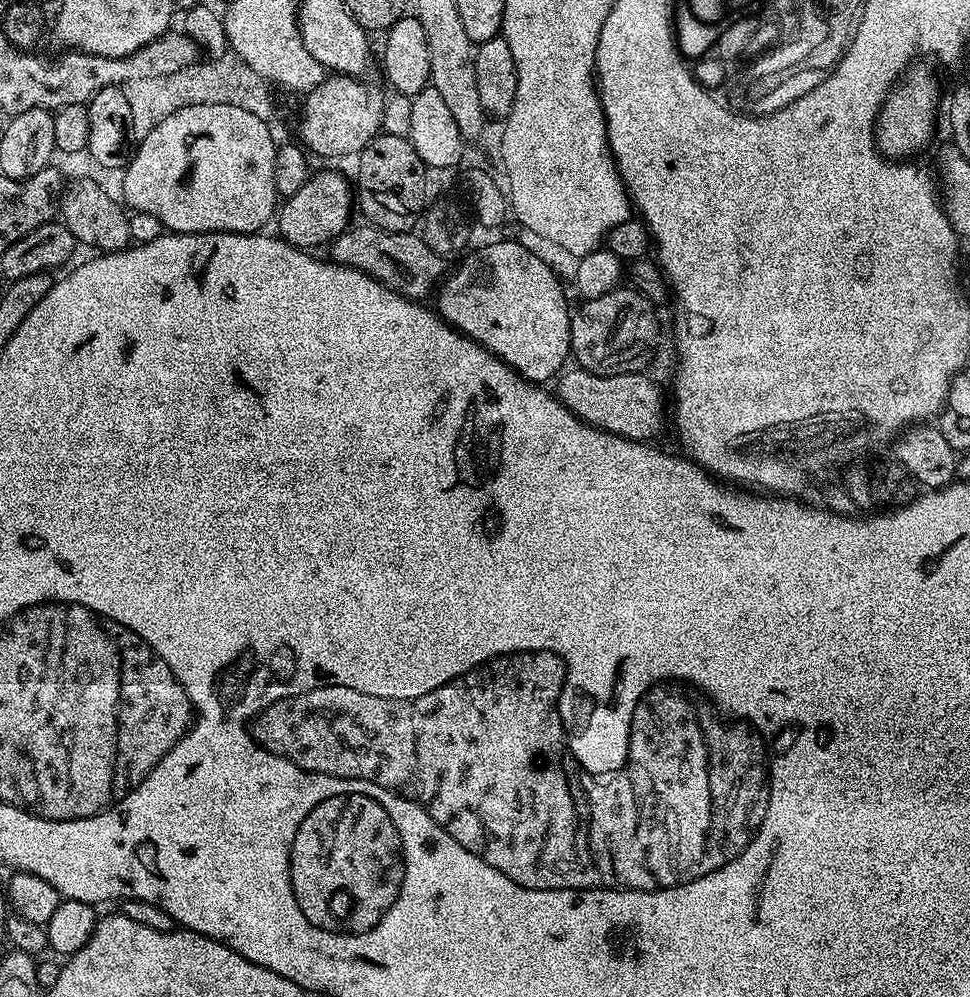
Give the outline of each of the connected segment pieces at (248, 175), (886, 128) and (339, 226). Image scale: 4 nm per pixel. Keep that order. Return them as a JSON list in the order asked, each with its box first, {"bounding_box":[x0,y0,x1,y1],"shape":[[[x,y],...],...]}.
[{"bounding_box":[123,105,278,234],"shape":[[[188,105],[185,108],[178,109],[174,113],[159,122],[158,126],[150,130],[139,141],[138,147],[131,153],[130,159],[123,169],[124,175],[124,200],[123,203],[131,209],[133,213],[152,214],[162,222],[169,233],[177,232],[246,232],[256,234],[261,231],[260,228],[268,219],[270,221],[278,212],[278,197],[276,187],[274,186],[274,158],[278,147],[278,140],[272,137],[269,121],[258,118],[254,113],[248,110],[242,110],[239,106],[230,105]]]},{"bounding_box":[876,72,938,160],"shape":[[[922,72],[907,76],[889,92],[876,120],[877,148],[889,159],[904,160],[920,151],[932,138],[938,112],[938,86]]]},{"bounding_box":[279,170,354,250],"shape":[[[326,170],[313,173],[302,188],[285,199],[279,209],[279,237],[295,248],[316,250],[316,247],[329,245],[349,227],[350,208],[354,206],[351,183],[340,174]]]}]

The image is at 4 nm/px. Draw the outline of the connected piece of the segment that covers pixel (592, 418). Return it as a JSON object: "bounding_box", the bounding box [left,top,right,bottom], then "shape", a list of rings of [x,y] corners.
{"bounding_box":[557,366,664,442],"shape":[[[576,366],[574,370],[567,369],[557,381],[557,399],[579,417],[585,424],[593,425],[604,432],[613,433],[615,436],[626,437],[627,440],[639,440],[641,442],[655,441],[655,437],[664,428],[664,400],[657,384],[647,373],[631,372],[626,375],[602,376],[596,372],[586,371]]]}

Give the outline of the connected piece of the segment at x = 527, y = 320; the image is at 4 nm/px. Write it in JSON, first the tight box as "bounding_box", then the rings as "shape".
{"bounding_box":[434,240,572,386],"shape":[[[496,240],[478,249],[473,256],[467,256],[453,272],[451,269],[447,273],[446,279],[439,285],[434,296],[435,311],[461,336],[469,336],[481,344],[529,384],[544,386],[547,380],[555,381],[568,364],[572,350],[572,312],[555,270],[538,253],[531,252],[516,240]]]}

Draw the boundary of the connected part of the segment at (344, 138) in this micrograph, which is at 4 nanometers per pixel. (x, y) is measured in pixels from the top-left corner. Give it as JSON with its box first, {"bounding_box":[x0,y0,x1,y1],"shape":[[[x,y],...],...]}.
{"bounding_box":[300,74,385,156],"shape":[[[332,74],[325,79],[324,83],[312,89],[303,97],[304,109],[300,112],[300,136],[303,147],[309,153],[317,152],[320,156],[352,156],[364,151],[364,147],[376,136],[381,135],[385,127],[384,105],[385,94],[380,93],[376,84],[367,84],[367,79],[354,76],[341,76]]]}

